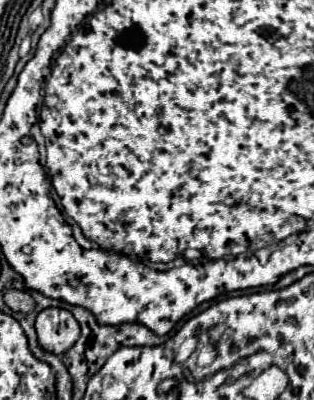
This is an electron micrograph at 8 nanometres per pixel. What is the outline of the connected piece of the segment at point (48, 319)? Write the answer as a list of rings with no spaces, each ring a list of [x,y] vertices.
[[[47,308],[35,320],[41,348],[63,356],[79,336],[79,324],[65,308]]]

